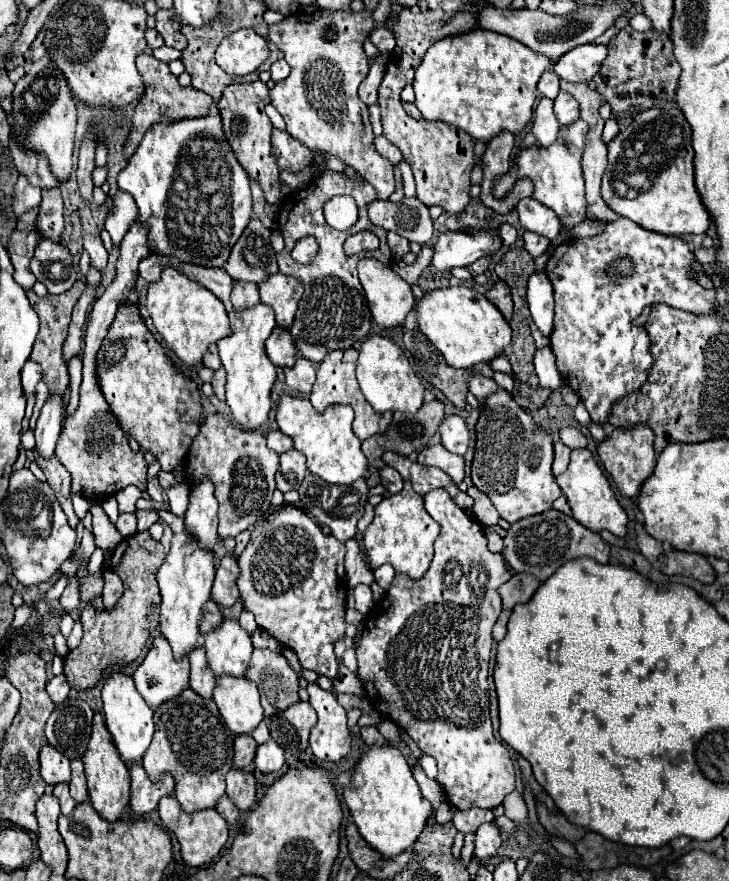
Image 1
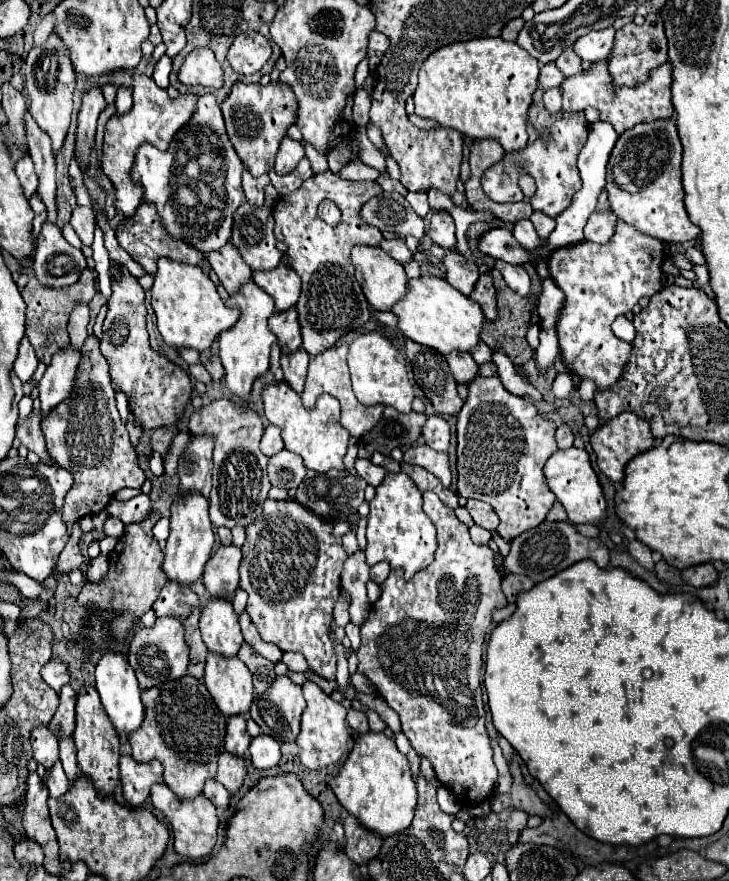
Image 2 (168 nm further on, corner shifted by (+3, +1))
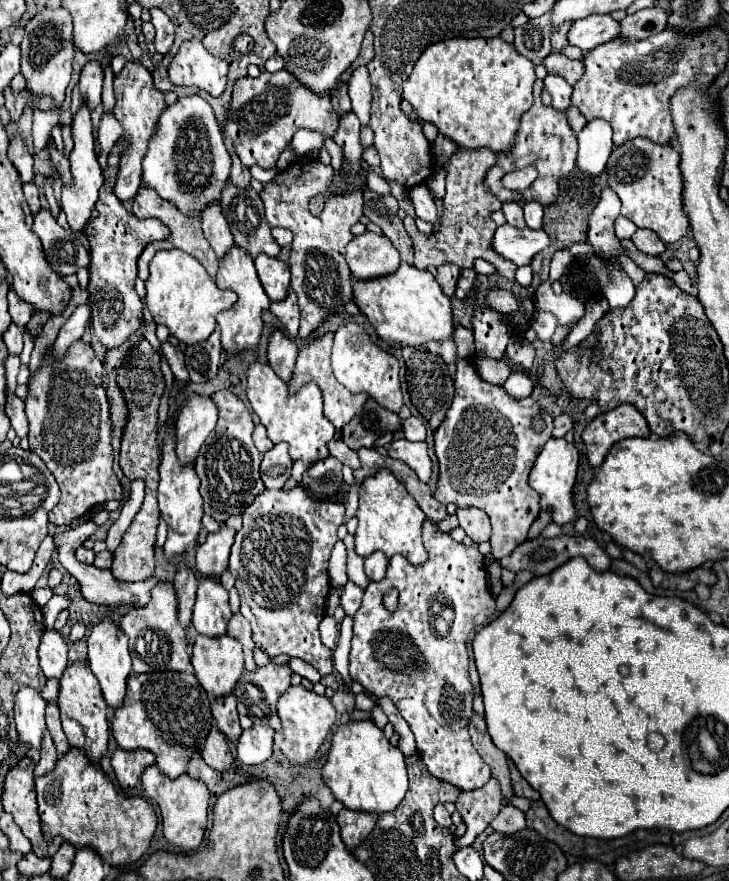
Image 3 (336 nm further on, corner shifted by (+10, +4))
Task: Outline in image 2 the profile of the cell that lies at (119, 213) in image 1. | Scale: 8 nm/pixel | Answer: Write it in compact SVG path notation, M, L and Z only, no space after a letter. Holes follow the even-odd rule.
M133 74L133 105L129 112L125 114L115 114L107 126L105 126L105 140L103 140L103 158L101 158L101 170L109 176L109 180L113 182L113 186L117 188L115 192L115 206L117 206L117 212L123 212L125 216L133 216L137 206L143 202L143 192L141 188L131 180L131 168L133 168L133 158L137 154L137 146L141 144L153 144L155 148L159 150L165 150L169 146L169 142L173 140L175 132L191 118L193 110L195 110L195 102L197 102L197 96L193 94L185 94L185 96L177 96L175 100L171 100L167 96L167 90L159 88L155 84L155 80L151 76L143 76L143 74Z

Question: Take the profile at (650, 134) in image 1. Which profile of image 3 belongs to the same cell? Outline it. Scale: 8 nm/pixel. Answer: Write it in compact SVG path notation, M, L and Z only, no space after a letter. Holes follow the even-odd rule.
M636 137L636 139L628 139L626 143L614 147L614 151L608 159L608 167L606 167L608 187L622 201L622 215L628 217L632 223L636 223L638 227L652 229L654 233L658 233L658 237L664 243L674 243L674 241L682 239L688 231L688 219L682 211L682 175L680 175L678 163L680 163L680 155L670 143L660 145L660 143L654 143L650 139Z

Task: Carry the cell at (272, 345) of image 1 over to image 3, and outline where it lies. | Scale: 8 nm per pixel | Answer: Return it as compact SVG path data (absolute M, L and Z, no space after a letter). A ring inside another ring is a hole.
M290 291L284 301L272 303L270 311L272 311L272 315L278 317L278 321L284 325L286 333L294 339L298 335L298 321L300 321L300 313L298 313L298 303L296 303L294 291Z

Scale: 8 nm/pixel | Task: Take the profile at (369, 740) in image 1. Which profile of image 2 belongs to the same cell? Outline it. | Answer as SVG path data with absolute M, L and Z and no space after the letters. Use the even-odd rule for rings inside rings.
M349 708L349 710L347 710L347 722L349 722L349 726L351 726L355 732L359 732L359 734L363 734L365 730L369 732L367 716L365 716L363 710L353 710L353 708Z

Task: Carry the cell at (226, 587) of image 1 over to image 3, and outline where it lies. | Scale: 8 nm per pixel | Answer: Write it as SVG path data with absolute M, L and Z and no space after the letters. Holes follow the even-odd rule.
M226 525L220 527L220 531L210 533L206 541L196 551L196 571L202 577L214 577L218 579L228 569L228 555L230 547L234 543L234 529L228 529Z

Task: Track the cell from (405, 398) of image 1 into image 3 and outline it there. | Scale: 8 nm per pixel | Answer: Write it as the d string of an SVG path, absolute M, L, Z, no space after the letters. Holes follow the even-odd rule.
M356 323L342 325L334 335L332 347L332 371L334 377L352 393L368 393L382 407L398 413L402 407L402 389L398 379L398 359L392 353L386 353L376 343L372 343L370 335L364 327Z

